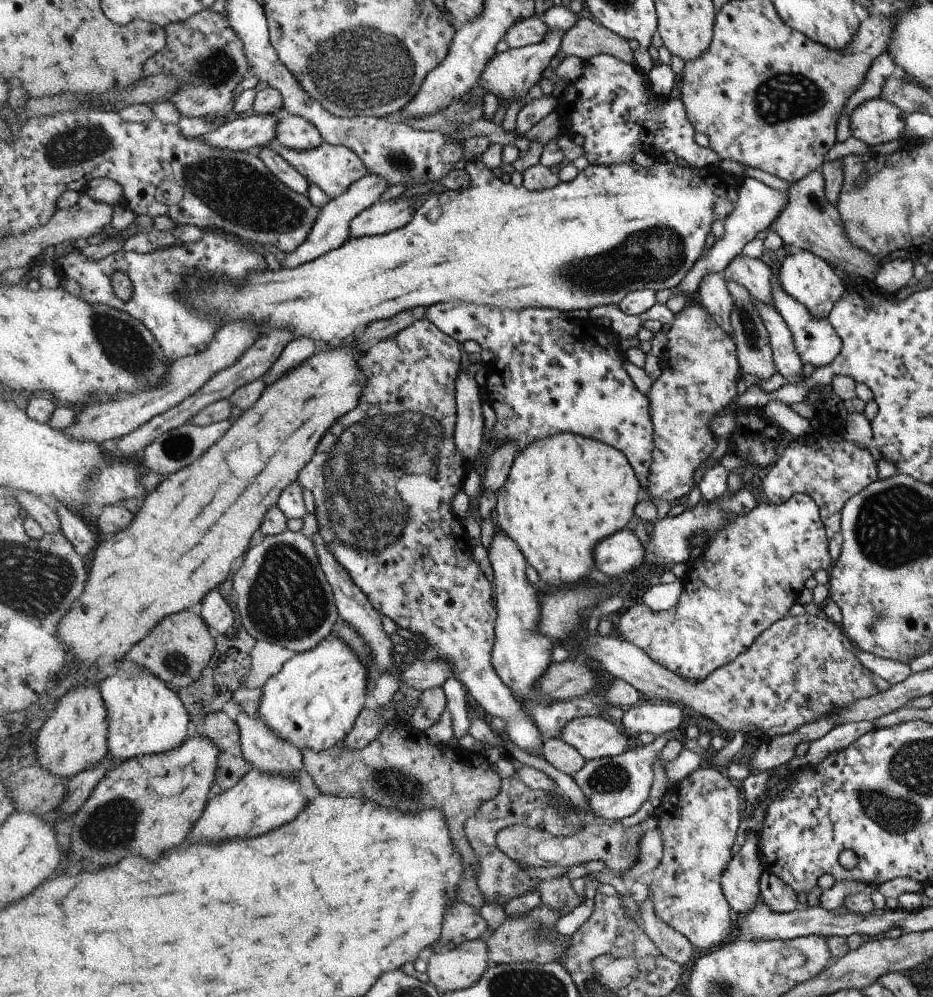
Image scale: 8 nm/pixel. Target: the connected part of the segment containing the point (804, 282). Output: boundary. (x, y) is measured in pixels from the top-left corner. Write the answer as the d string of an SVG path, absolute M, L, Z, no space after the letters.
M806 249L789 251L780 269L779 283L788 294L804 303L816 318L828 318L847 290L840 274L825 259Z

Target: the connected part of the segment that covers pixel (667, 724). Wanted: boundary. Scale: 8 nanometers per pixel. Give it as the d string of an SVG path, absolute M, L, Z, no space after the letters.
M644 701L642 706L634 705L625 709L624 716L619 720L624 726L624 732L628 737L636 740L639 734L648 732L656 736L664 735L665 733L676 730L682 726L682 721L685 719L683 714L685 710L683 707L674 703L667 703L666 701Z

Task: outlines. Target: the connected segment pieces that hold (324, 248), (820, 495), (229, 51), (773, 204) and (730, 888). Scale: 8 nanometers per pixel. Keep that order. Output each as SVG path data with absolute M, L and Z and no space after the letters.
M368 173L366 177L362 177L352 184L346 193L329 199L321 208L320 218L315 222L312 234L294 253L287 254L282 267L294 268L295 266L300 266L342 246L351 236L350 221L356 218L358 213L377 203L380 200L380 196L388 190L388 187L389 182L386 177L376 173Z
M817 433L809 437L785 440L777 460L762 474L762 490L770 502L780 504L798 493L811 495L818 503L834 561L841 555L843 536L841 512L849 498L879 479L877 462L870 451L860 449L852 441Z
M206 9L185 22L170 25L166 30L169 36L168 46L147 62L145 77L157 74L175 74L183 86L183 89L174 98L174 103L182 116L200 118L204 118L204 116L213 118L214 116L215 120L219 117L224 120L233 109L234 89L248 76L248 70L250 70L250 63L247 62L247 57L243 53L243 42L227 23L225 10L216 14L211 9Z
M744 177L744 182L738 188L738 202L734 210L724 218L725 235L717 239L716 244L712 245L712 250L707 253L707 256L701 256L691 268L691 271L682 279L682 282L677 286L679 291L682 291L687 296L698 290L702 277L709 272L720 272L730 264L730 261L742 252L742 248L756 238L756 234L761 230L768 230L771 224L776 220L777 216L785 209L788 202L787 194L784 191L772 189L751 177Z
M750 831L750 835L744 836L741 840L740 852L727 864L722 876L723 893L730 906L738 914L745 913L760 900L759 882L763 871L759 859L759 838L754 834L754 831Z

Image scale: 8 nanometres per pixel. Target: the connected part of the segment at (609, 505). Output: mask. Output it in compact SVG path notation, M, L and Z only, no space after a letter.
M561 432L525 446L515 456L506 482L499 488L493 512L498 528L504 529L536 568L541 583L562 587L575 584L594 569L594 546L614 532L633 524L635 506L642 499L640 478L627 456L608 443L576 433Z

